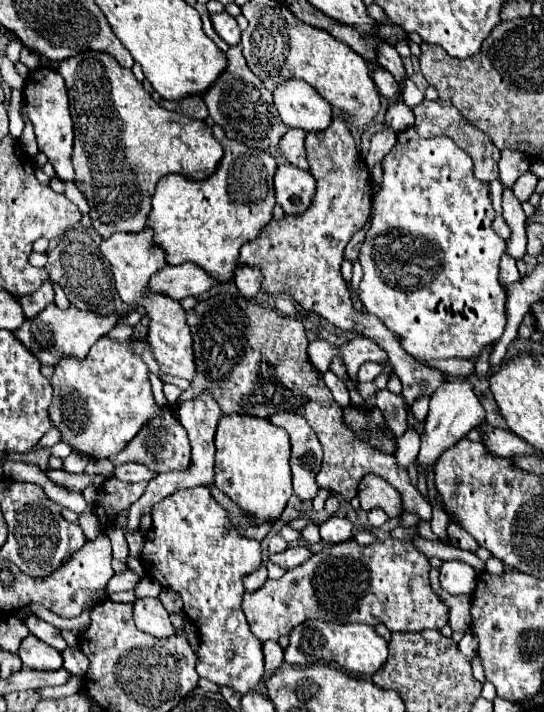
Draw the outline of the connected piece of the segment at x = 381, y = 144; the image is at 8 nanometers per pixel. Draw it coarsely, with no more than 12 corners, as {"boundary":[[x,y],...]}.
{"boundary":[[387,128],[371,138],[363,156],[369,170],[381,164],[397,140],[397,132]]}

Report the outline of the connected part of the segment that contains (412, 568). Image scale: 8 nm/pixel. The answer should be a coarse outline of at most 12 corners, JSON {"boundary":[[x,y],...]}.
{"boundary":[[349,540],[245,592],[261,640],[305,620],[447,624],[409,540]]}

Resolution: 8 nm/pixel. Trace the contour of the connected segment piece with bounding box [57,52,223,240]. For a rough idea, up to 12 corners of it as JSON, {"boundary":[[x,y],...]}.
{"boundary":[[105,52],[61,60],[77,188],[103,240],[223,146]]}

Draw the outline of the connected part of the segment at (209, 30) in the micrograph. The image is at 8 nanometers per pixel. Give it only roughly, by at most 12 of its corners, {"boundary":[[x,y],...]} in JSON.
{"boundary":[[209,14],[203,18],[203,30],[205,34],[221,46],[223,52],[229,50],[229,46],[217,36],[213,30]]}

